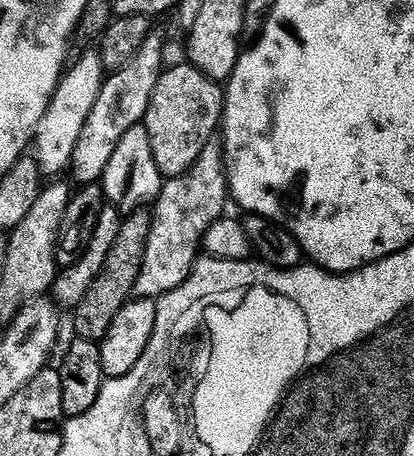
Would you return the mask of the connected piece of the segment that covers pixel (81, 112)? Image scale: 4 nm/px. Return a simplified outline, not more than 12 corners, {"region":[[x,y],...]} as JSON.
{"region":[[101,53],[57,83],[35,133],[46,177],[72,165],[75,142],[105,85]]}

